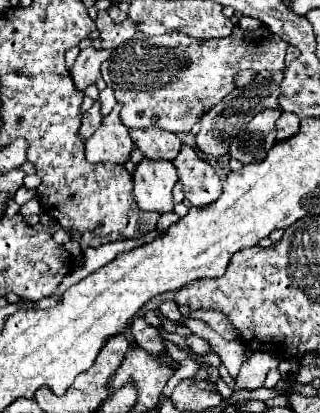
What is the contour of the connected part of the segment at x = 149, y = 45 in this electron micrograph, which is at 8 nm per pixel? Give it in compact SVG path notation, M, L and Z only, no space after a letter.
M266 25L256 31L240 33L242 37L230 37L222 41L206 41L206 45L198 45L192 37L184 37L180 33L166 33L160 37L144 37L138 33L134 39L126 41L102 65L102 77L108 87L114 89L116 101L122 105L120 121L128 129L144 129L144 127L160 127L172 133L188 133L194 123L200 121L202 111L216 105L222 97L234 91L234 75L244 69L258 69L258 71L282 71L284 69L284 55L288 43L276 37Z

